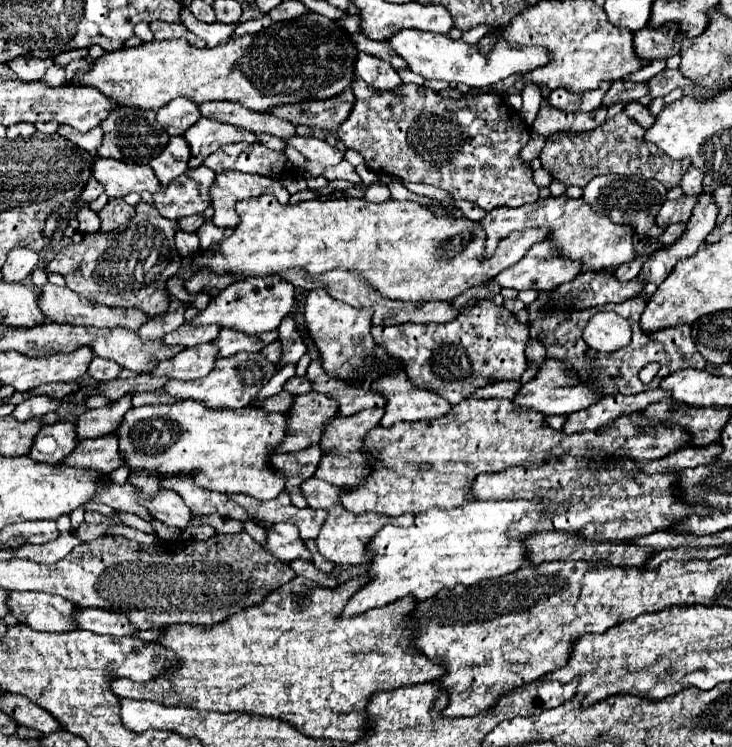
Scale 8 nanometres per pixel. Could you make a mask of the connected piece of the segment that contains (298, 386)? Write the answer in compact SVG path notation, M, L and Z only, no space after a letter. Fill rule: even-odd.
M293 376L293 378L289 378L287 382L285 382L285 386L283 386L289 394L293 392L295 396L297 394L303 394L303 392L309 392L311 390L311 384L309 384L309 380L307 378L299 378L299 376Z

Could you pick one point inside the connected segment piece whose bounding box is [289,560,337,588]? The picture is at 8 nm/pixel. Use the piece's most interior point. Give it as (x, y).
(304, 568)

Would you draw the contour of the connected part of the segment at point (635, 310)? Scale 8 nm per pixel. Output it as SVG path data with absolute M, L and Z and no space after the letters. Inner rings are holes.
M541 292L539 298L529 304L529 324L531 324L531 338L547 344L547 358L557 360L561 364L565 364L567 372L573 372L577 378L581 378L581 382L585 382L591 390L599 392L601 396L615 396L615 394L637 394L637 392L645 392L645 390L653 390L659 386L659 380L665 378L671 372L677 372L681 368L694 368L704 370L706 360L696 349L691 338L691 328L689 326L675 326L675 328L665 328L659 330L655 334L645 334L639 330L639 318L641 312L645 308L647 296L635 296L631 300L625 300L621 304L607 304L603 306L603 310L613 310L619 316L623 316L631 328L633 328L633 340L629 346L621 348L619 352L599 352L593 350L585 344L583 340L583 330L589 322L589 318L593 314L597 314L597 308L589 308L589 310L579 310L579 312L569 312L569 314L559 314L559 312L543 312L543 306L547 304L547 294ZM649 362L659 362L659 374L653 378L651 386L643 384L639 380L639 370L649 364Z

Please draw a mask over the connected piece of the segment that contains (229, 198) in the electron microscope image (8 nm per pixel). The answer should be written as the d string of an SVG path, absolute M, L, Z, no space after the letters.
M225 170L217 174L209 194L211 206L215 210L211 222L223 228L235 228L235 204L239 200L263 194L275 194L279 202L289 202L289 192L273 178L261 174L243 174L235 170Z

